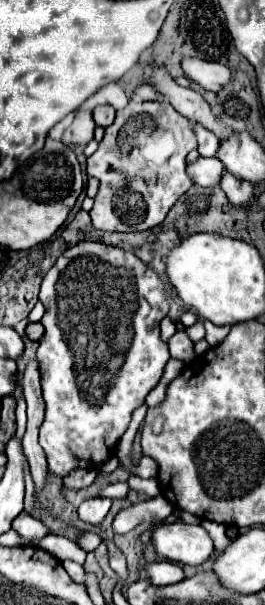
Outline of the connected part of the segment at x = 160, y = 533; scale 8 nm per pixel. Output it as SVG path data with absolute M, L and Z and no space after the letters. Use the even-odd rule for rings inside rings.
M182 520L158 524L150 532L150 540L162 558L188 566L206 562L214 552L208 532L200 524L186 524Z

